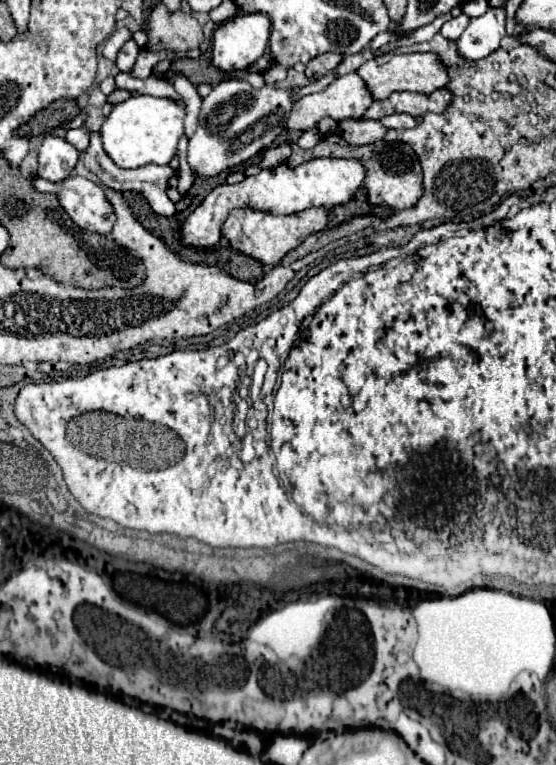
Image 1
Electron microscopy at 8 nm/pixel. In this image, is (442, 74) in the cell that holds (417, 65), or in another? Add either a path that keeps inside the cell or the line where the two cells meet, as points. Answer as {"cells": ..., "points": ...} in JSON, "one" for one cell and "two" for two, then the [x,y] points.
{"cells":"one","points":[[430,68]]}

